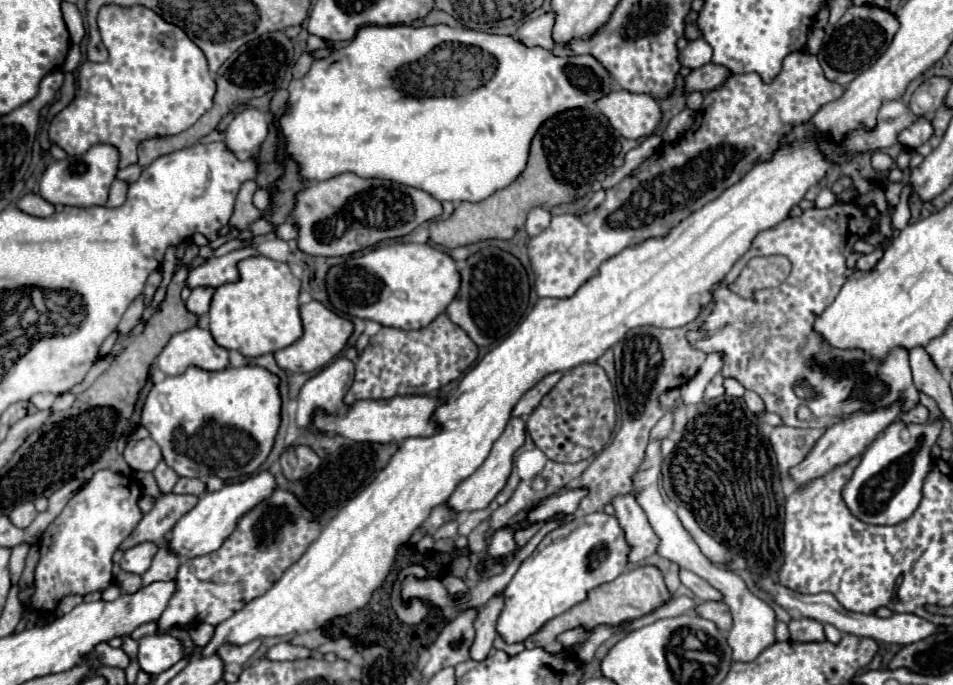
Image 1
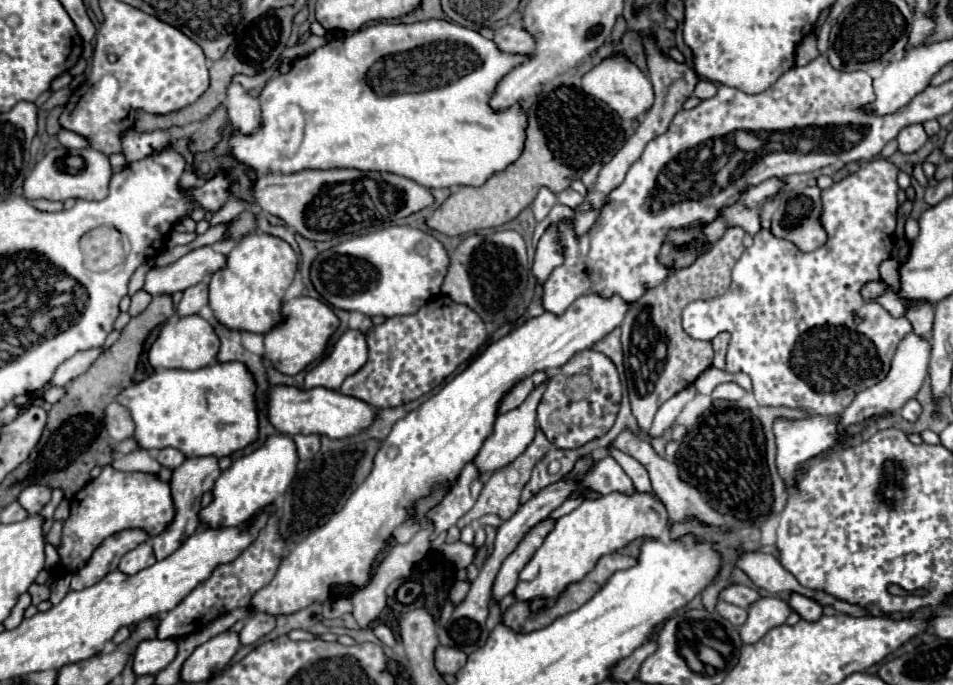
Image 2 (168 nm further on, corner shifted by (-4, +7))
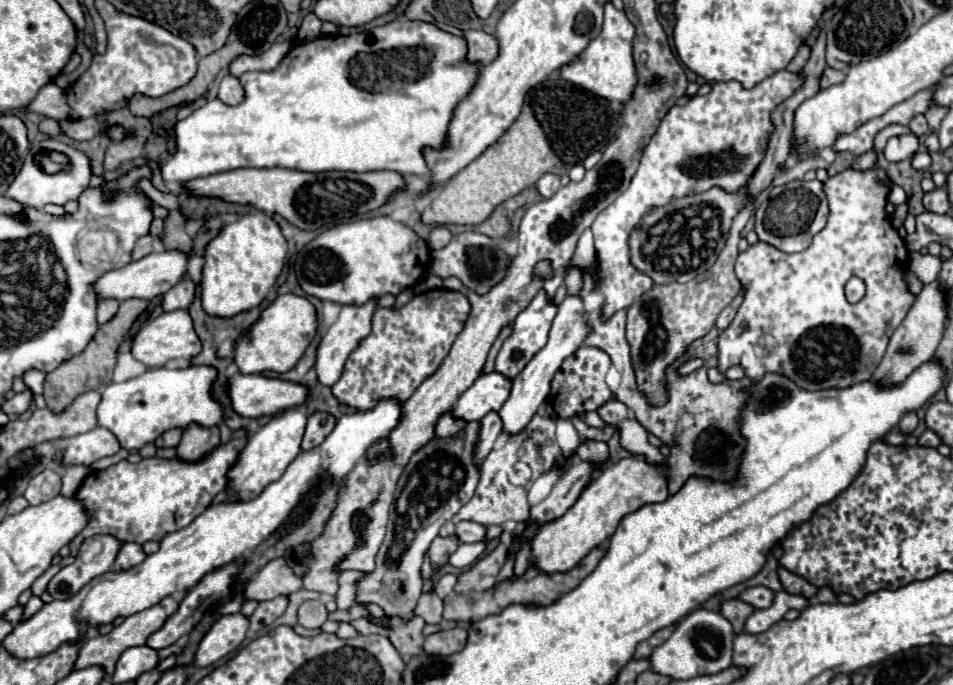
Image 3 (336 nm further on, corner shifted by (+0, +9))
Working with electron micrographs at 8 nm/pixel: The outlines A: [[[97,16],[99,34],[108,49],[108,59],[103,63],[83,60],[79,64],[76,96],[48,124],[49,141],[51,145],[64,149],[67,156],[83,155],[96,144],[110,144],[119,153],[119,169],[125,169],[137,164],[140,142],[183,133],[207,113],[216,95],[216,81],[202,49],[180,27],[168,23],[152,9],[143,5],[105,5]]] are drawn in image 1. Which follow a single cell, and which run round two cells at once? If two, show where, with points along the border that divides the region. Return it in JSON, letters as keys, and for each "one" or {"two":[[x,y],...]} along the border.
{"A":"one"}

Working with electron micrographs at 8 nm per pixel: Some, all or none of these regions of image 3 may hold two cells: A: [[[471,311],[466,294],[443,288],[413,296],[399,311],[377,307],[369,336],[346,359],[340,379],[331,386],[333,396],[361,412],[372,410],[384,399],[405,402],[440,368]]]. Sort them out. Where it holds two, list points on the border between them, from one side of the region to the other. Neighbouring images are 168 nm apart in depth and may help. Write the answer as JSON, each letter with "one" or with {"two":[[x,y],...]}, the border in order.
{"A":"one"}

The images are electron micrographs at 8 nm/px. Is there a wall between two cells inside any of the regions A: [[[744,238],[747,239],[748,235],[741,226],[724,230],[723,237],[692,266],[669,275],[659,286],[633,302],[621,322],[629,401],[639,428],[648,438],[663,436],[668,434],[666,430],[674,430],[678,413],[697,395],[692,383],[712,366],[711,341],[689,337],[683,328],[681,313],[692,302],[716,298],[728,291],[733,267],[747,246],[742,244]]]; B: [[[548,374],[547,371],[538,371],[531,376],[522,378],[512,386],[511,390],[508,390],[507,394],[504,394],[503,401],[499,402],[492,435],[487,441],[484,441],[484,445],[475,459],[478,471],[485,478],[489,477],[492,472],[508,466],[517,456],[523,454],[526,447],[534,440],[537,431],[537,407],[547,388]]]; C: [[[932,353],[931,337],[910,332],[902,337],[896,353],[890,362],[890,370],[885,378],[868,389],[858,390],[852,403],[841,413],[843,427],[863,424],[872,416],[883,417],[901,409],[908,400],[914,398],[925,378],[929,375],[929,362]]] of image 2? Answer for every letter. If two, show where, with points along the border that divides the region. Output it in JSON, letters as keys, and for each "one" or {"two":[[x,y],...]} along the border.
{"A":{"two":[[692,385],[688,385],[672,395],[655,412],[647,434]]},"B":{"two":[[546,381],[542,381],[516,407],[497,414]]},"C":"one"}

